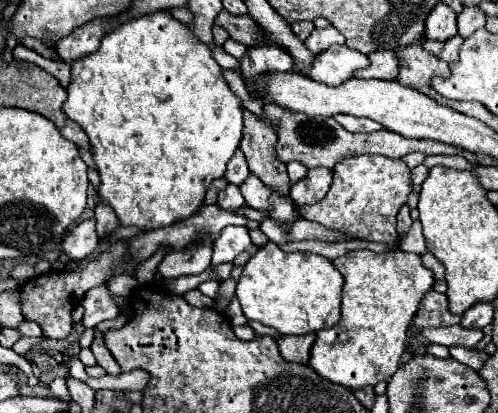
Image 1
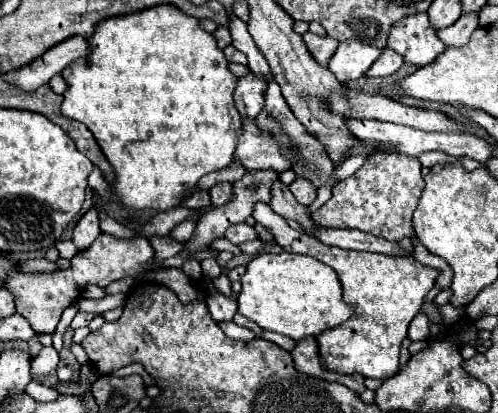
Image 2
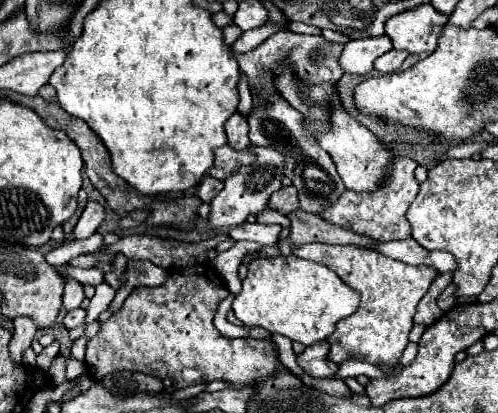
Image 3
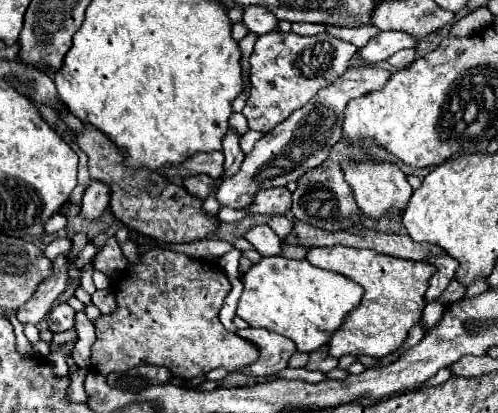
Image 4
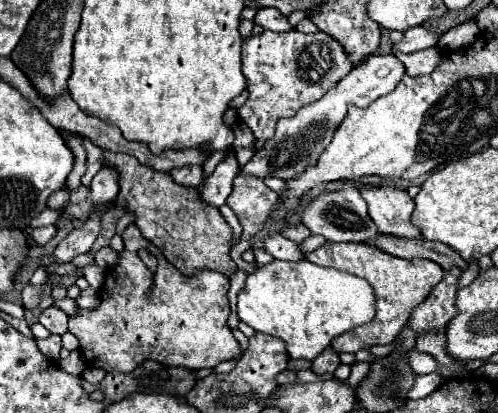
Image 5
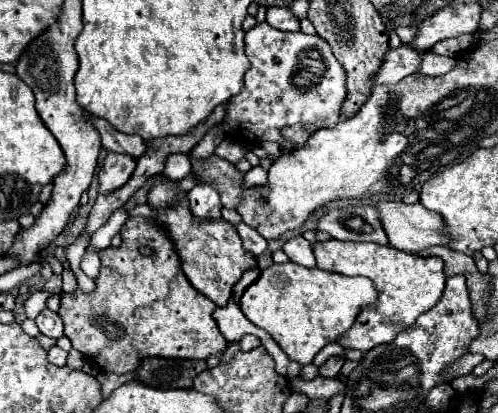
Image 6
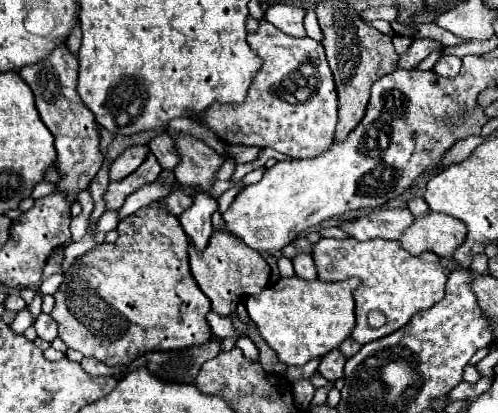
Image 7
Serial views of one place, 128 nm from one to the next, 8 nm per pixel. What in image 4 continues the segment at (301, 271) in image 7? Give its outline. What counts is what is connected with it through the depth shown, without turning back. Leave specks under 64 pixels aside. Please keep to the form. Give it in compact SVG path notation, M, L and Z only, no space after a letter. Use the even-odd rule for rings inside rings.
M260 224L250 228L244 238L262 254L262 256L278 256L280 254L280 238L268 224Z

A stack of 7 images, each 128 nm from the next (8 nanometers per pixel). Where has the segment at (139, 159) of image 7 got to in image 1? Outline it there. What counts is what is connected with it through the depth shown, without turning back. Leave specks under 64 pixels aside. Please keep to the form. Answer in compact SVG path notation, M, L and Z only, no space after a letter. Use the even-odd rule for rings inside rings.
M92 218L74 226L66 234L62 242L62 252L72 260L82 260L96 248L96 244L98 244L98 236L94 232L94 218Z

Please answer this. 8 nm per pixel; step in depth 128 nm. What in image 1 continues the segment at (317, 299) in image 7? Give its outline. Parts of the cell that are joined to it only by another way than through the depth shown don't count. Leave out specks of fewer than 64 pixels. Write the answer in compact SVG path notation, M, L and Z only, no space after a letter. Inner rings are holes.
M268 242L266 246L258 248L258 252L244 266L236 286L236 296L240 300L244 316L248 320L256 320L264 326L270 326L280 334L308 334L334 326L340 320L340 292L342 274L334 268L332 260L312 252L284 252L274 242Z

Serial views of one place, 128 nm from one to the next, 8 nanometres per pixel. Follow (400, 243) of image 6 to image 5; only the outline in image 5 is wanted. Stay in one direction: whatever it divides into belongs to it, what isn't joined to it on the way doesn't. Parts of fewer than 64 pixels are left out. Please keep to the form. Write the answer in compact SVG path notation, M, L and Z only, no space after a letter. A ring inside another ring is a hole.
M362 186L362 198L368 204L372 222L382 234L402 236L402 238L422 238L410 224L410 214L414 200L404 188L396 186Z

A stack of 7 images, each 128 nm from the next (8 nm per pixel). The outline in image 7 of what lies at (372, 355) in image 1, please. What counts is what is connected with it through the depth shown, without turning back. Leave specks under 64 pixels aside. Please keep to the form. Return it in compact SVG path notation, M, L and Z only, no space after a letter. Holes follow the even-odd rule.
M320 238L312 246L312 258L316 262L318 276L326 282L346 280L350 276L358 276L362 286L354 292L356 300L356 328L352 330L350 338L358 344L368 344L380 340L410 322L410 318L426 308L432 308L444 298L444 284L446 284L446 270L440 258L434 252L424 252L420 256L412 256L398 246L398 242L390 240L366 240L358 242L354 238ZM372 310L380 310L386 316L386 324L380 328L368 326L368 314Z

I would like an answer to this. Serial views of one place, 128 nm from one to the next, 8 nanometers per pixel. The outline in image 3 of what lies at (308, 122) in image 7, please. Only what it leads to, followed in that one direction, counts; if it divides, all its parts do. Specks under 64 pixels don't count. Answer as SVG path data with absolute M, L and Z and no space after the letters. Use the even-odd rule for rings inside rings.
M290 30L286 32L276 32L272 34L268 40L264 40L258 48L250 50L250 52L232 52L240 70L248 76L250 80L250 90L256 86L256 76L260 72L264 72L264 68L268 68L268 72L272 72L274 76L278 74L278 66L282 58L292 58L292 68L298 74L298 78L304 84L322 84L322 82L338 82L342 78L340 66L338 66L338 56L342 52L342 44L334 44L324 40L322 36L308 36L308 34L292 34Z

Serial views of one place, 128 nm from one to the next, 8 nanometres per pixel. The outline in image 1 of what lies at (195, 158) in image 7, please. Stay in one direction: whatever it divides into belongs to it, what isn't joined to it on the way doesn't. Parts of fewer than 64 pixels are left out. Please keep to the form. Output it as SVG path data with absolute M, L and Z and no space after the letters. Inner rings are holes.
M312 168L308 170L308 176L292 184L290 194L296 204L312 204L322 200L332 184L332 170L328 168Z

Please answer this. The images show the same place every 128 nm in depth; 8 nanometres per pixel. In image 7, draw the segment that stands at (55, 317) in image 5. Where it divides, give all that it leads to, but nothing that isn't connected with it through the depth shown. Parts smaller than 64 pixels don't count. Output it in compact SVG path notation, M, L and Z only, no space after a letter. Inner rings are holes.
M42 312L42 314L36 318L34 328L36 328L36 332L38 332L38 336L40 336L42 340L52 342L52 340L58 336L58 324L56 324L56 320L54 320L50 314L44 314L44 312Z

